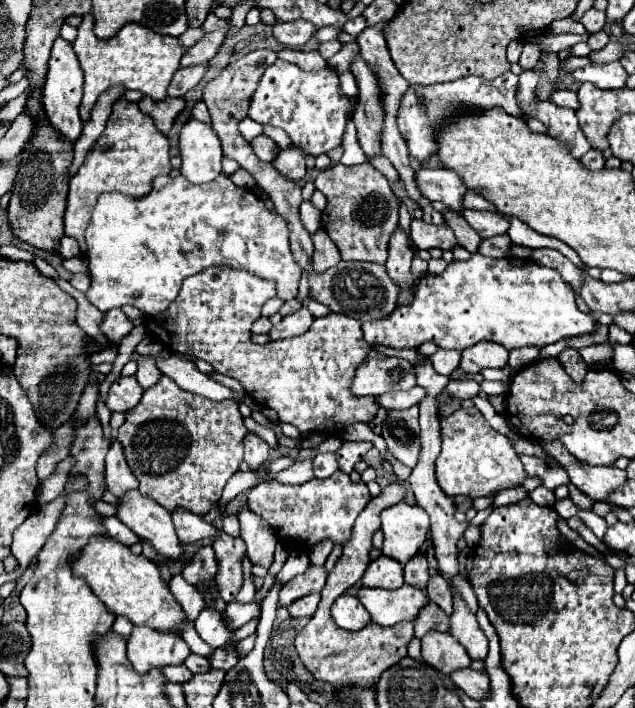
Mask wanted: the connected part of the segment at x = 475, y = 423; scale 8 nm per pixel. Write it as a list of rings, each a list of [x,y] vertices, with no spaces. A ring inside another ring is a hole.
[[[458,409],[440,421],[442,451],[436,459],[436,479],[446,495],[482,497],[500,487],[518,487],[524,479],[524,467],[514,453],[510,439],[494,431],[484,415],[476,409]]]

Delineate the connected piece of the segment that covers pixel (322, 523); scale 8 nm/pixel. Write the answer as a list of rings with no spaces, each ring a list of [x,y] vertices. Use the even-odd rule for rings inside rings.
[[[342,471],[332,473],[328,479],[310,479],[302,485],[280,485],[276,481],[268,481],[248,493],[248,507],[276,529],[278,539],[284,535],[288,545],[298,545],[302,551],[312,549],[322,539],[332,539],[334,545],[344,547],[352,535],[356,517],[368,501],[370,493],[366,483],[354,483]],[[294,539],[298,539],[297,542],[302,539],[302,543],[296,543]]]

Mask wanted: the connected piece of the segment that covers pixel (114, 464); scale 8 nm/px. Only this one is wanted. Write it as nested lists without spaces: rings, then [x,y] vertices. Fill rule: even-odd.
[[[112,441],[108,455],[106,455],[106,487],[110,493],[114,493],[116,497],[122,495],[128,489],[136,489],[138,481],[134,479],[126,459],[124,459],[124,449],[120,447],[120,441]]]

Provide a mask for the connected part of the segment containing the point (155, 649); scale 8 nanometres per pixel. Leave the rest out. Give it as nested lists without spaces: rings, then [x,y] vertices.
[[[134,627],[128,639],[128,659],[140,673],[152,667],[182,665],[190,653],[190,647],[180,635],[164,635],[148,627]]]

